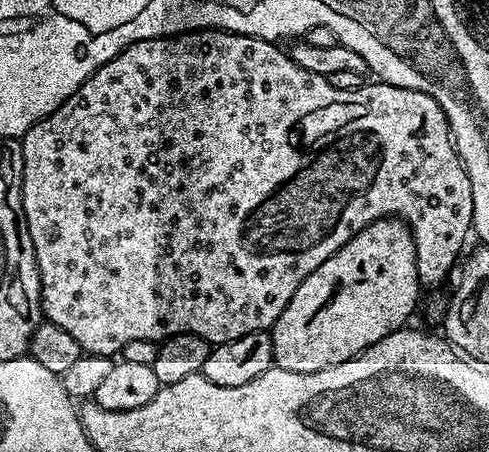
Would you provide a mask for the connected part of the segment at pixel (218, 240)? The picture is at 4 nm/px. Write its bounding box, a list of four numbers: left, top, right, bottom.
[19,30,473,356]

